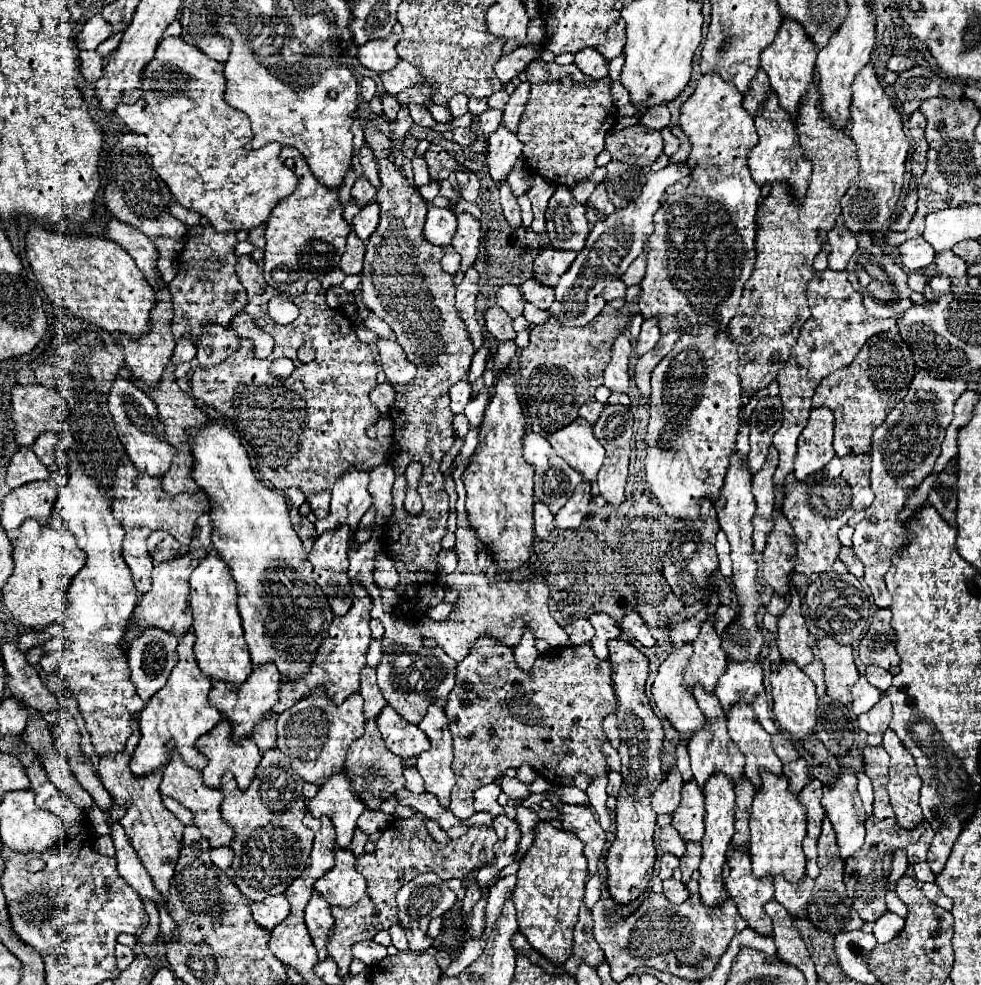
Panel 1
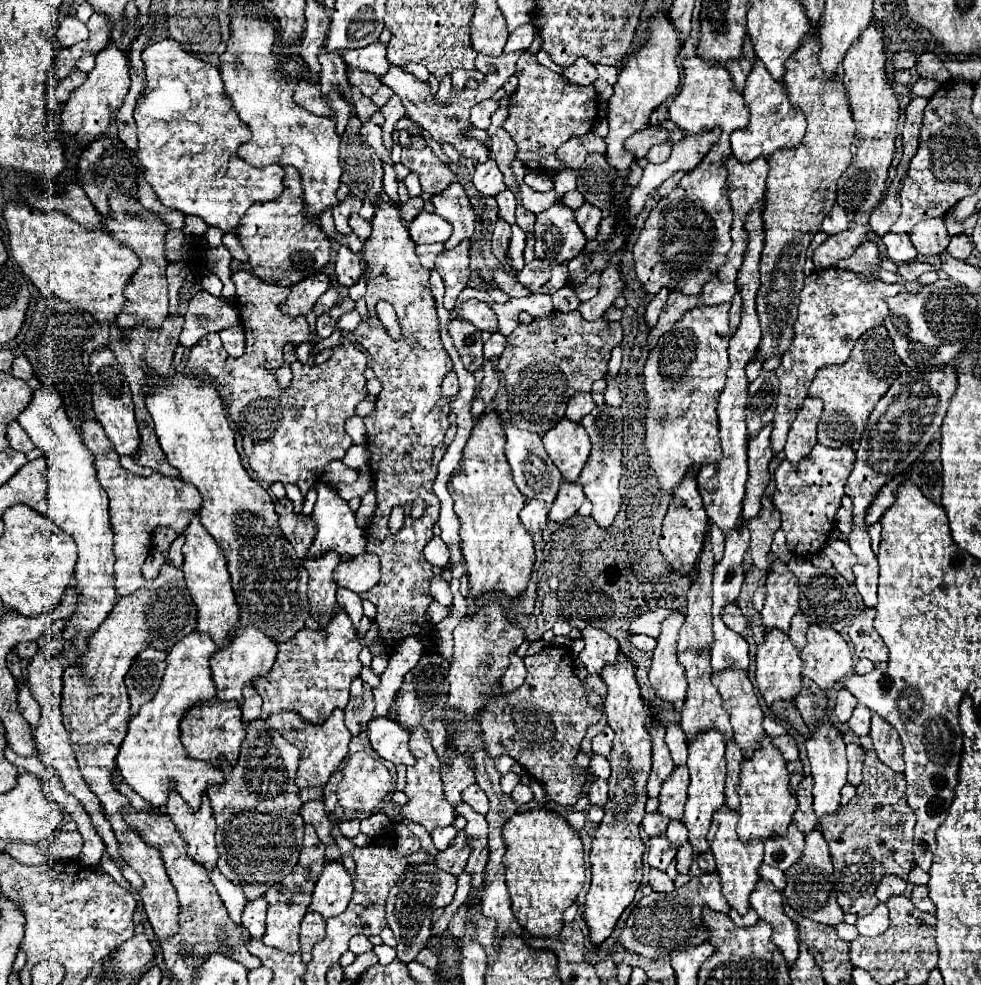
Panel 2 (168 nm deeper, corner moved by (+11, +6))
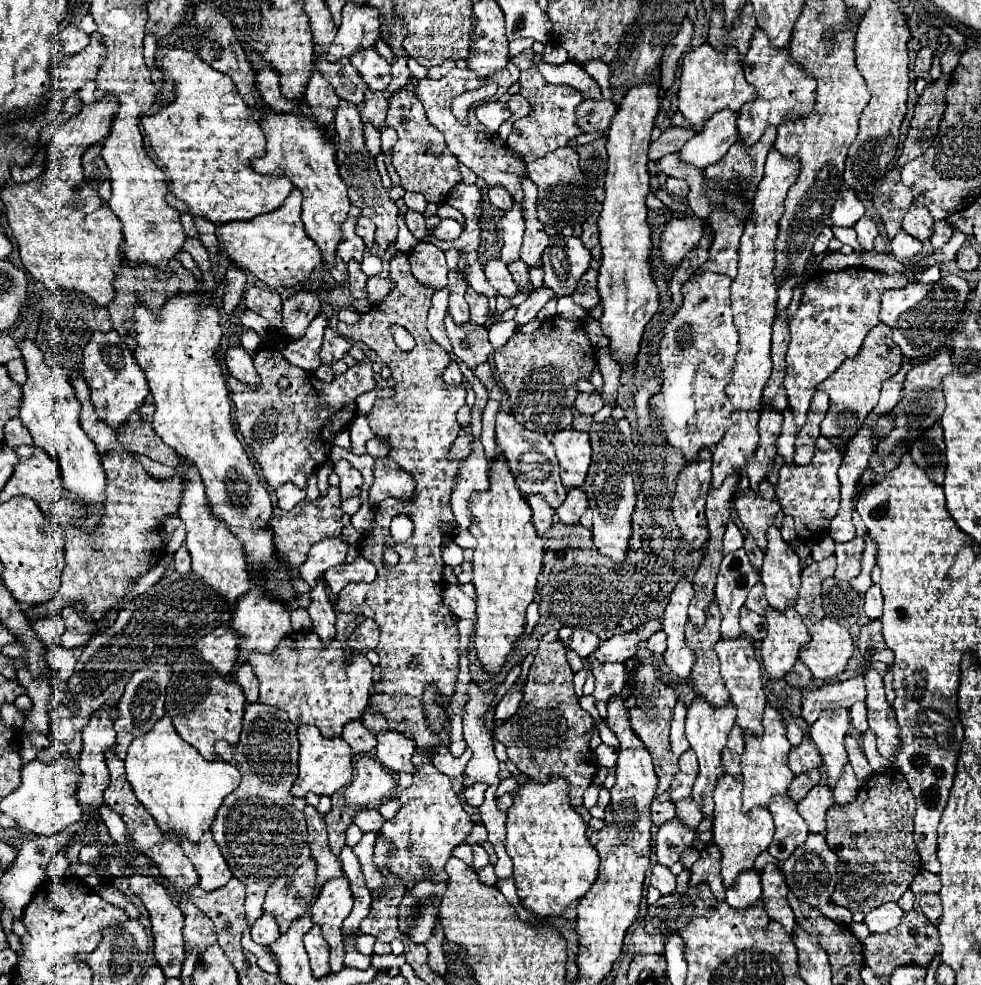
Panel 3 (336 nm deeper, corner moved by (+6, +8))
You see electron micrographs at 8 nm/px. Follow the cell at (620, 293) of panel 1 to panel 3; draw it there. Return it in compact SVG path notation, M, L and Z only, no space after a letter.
M589 268L583 278L579 280L579 290L575 290L573 294L573 300L585 308L585 310L591 310L599 304L599 294L597 294L597 270L595 268Z

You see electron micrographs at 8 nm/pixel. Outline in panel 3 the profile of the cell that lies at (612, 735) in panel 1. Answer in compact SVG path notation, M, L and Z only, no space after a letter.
M601 744L601 746L595 748L595 754L597 754L597 762L599 762L599 766L607 766L607 768L611 768L611 766L617 764L617 752L615 752L615 748L611 748L611 746Z

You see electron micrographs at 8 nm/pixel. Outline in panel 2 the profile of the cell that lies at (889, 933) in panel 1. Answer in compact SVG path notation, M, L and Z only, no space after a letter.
M878 904L868 916L858 918L856 928L862 936L878 936L888 928L888 908L886 904Z

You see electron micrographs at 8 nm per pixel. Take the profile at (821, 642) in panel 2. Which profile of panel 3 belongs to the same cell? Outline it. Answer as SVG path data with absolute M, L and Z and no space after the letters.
M823 618L811 626L811 640L799 658L809 666L813 678L831 680L841 674L853 654L853 640L845 626Z

